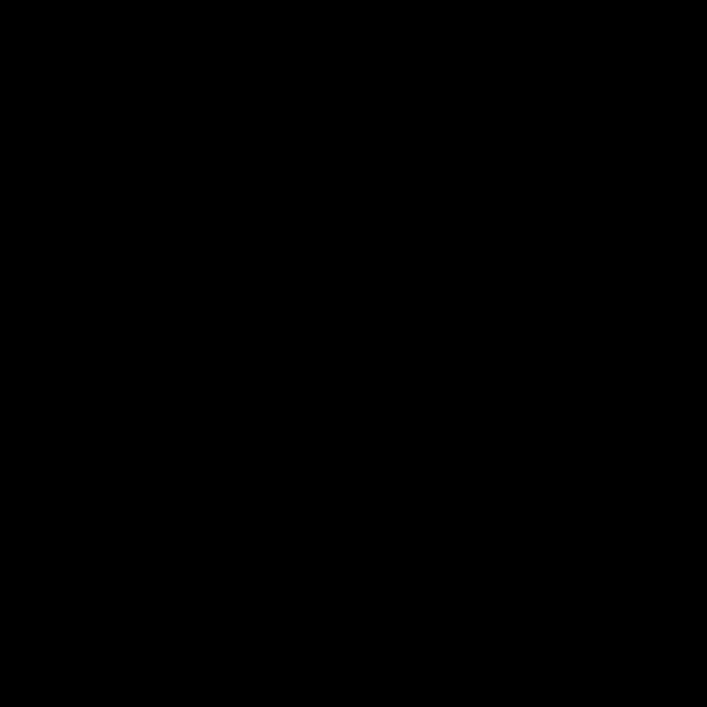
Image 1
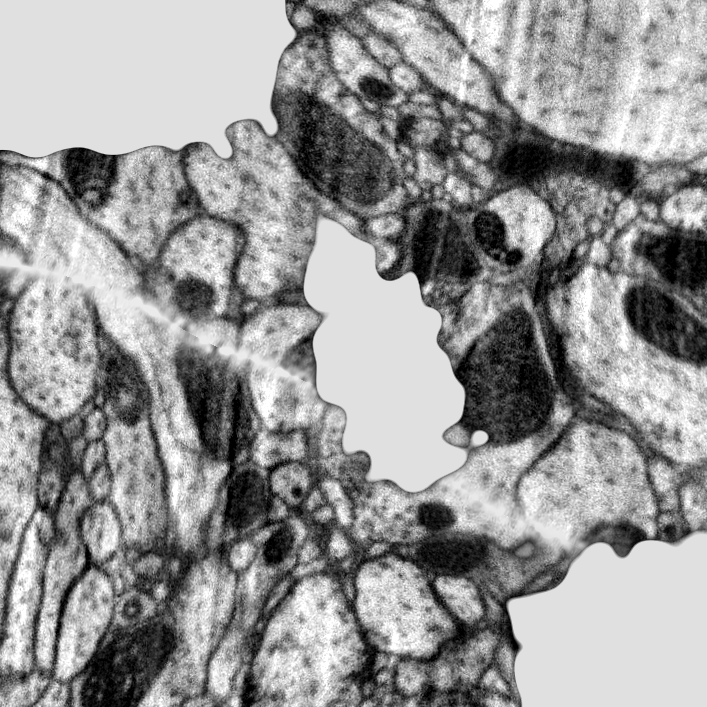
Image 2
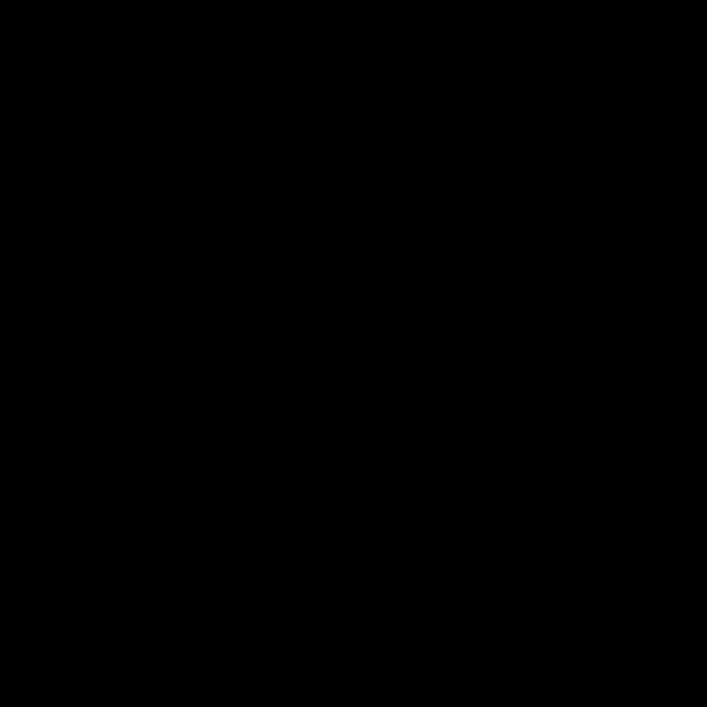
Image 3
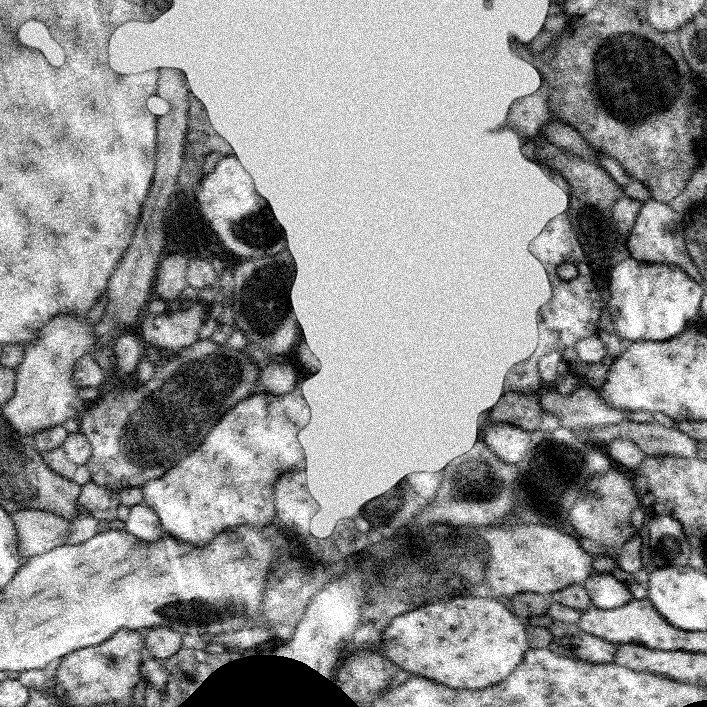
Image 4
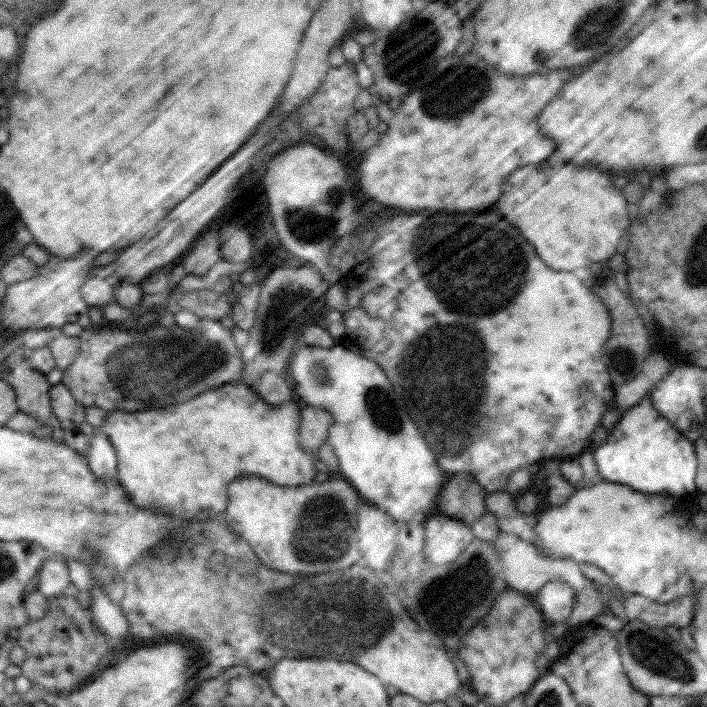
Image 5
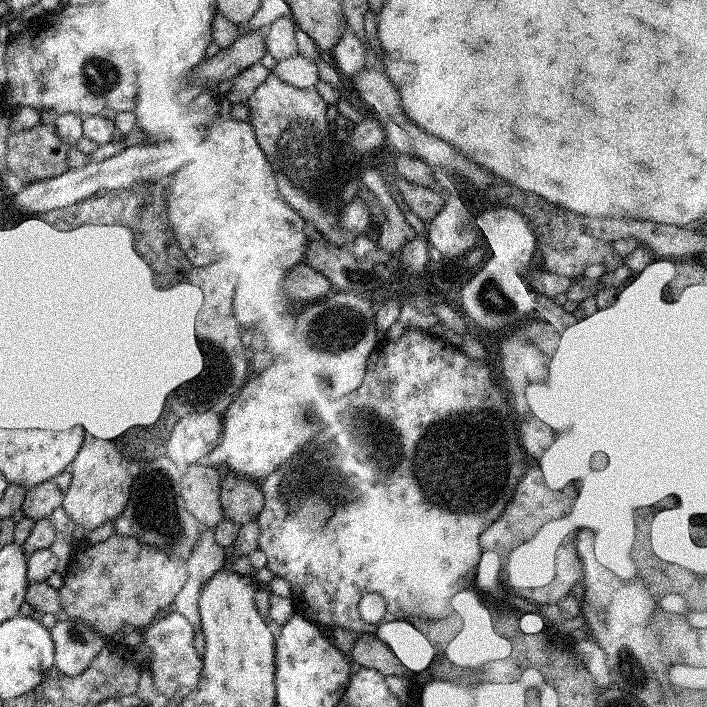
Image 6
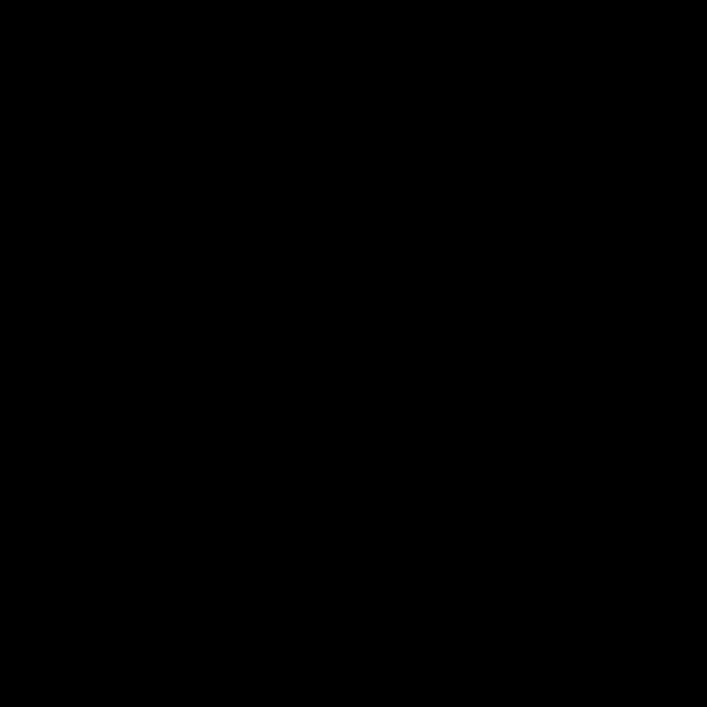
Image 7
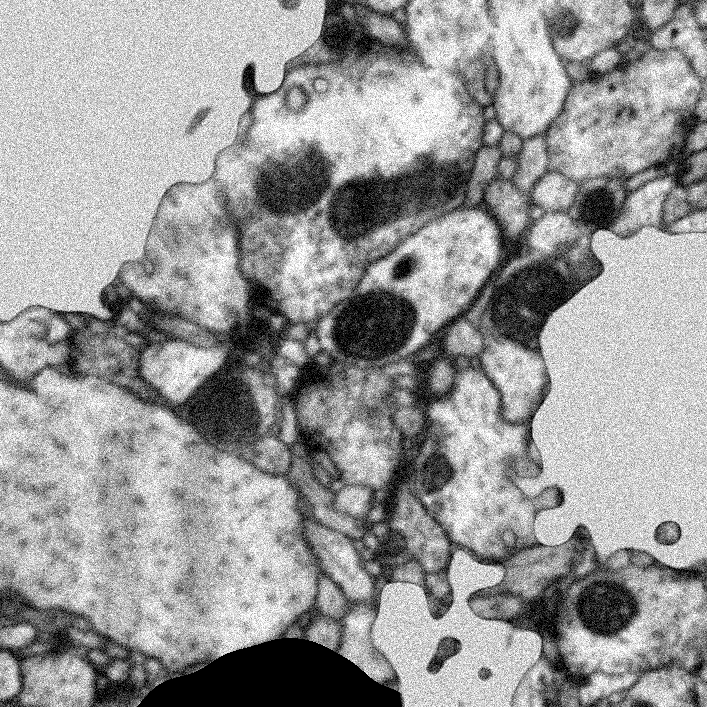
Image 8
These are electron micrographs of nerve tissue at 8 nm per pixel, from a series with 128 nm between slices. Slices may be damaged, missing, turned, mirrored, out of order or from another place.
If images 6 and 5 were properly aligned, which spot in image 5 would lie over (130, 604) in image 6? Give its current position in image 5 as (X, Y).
(523, 643)

